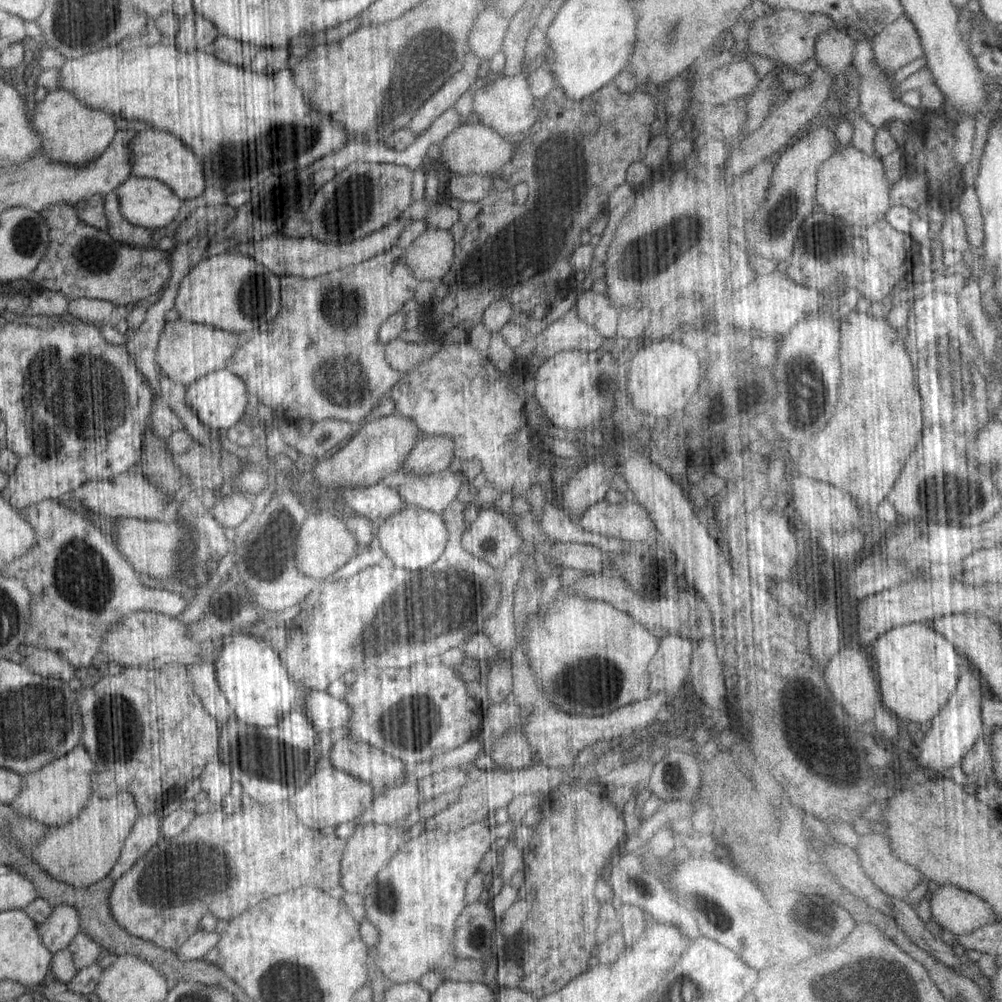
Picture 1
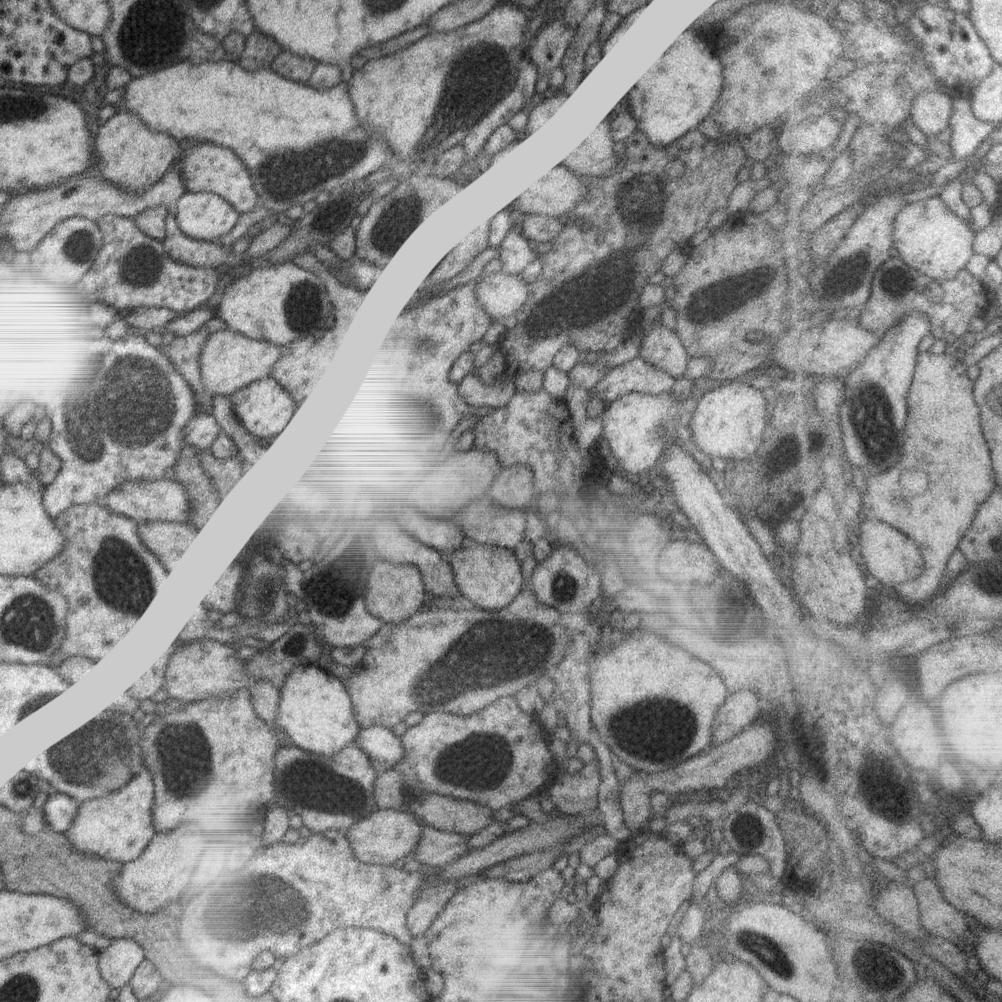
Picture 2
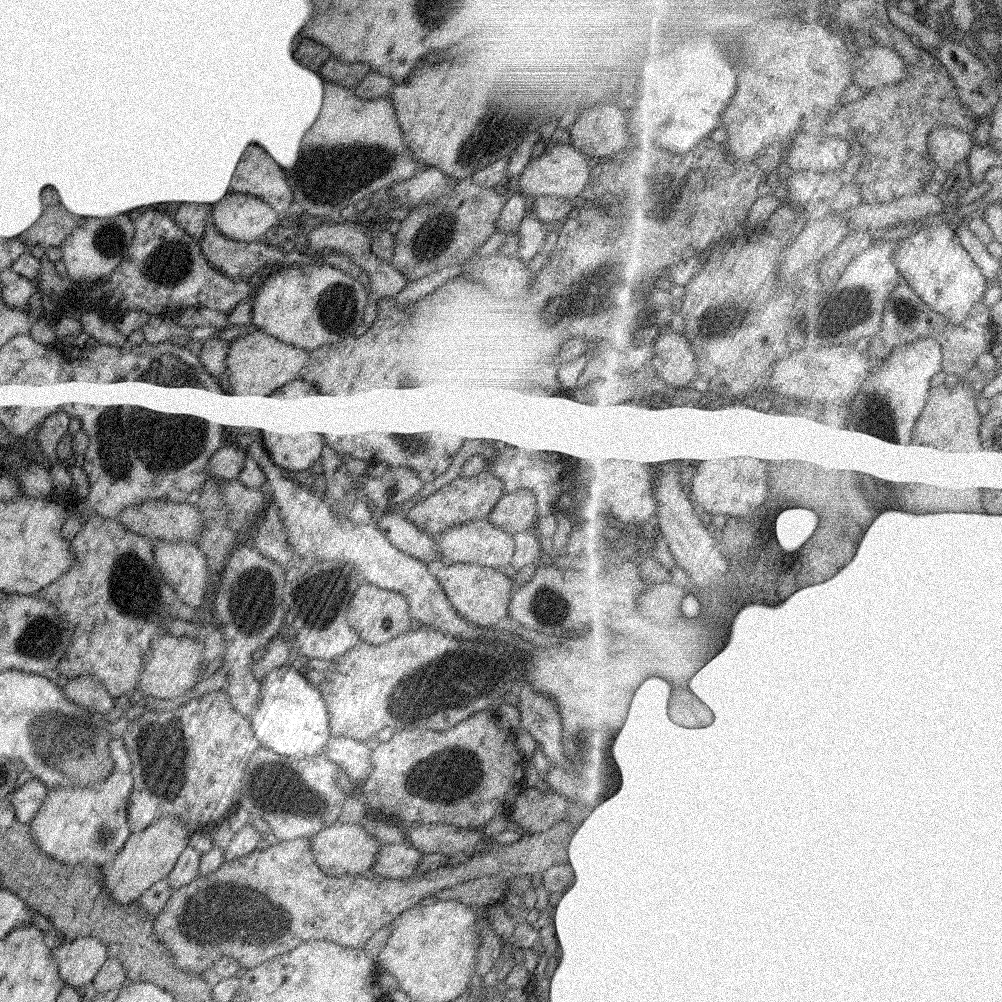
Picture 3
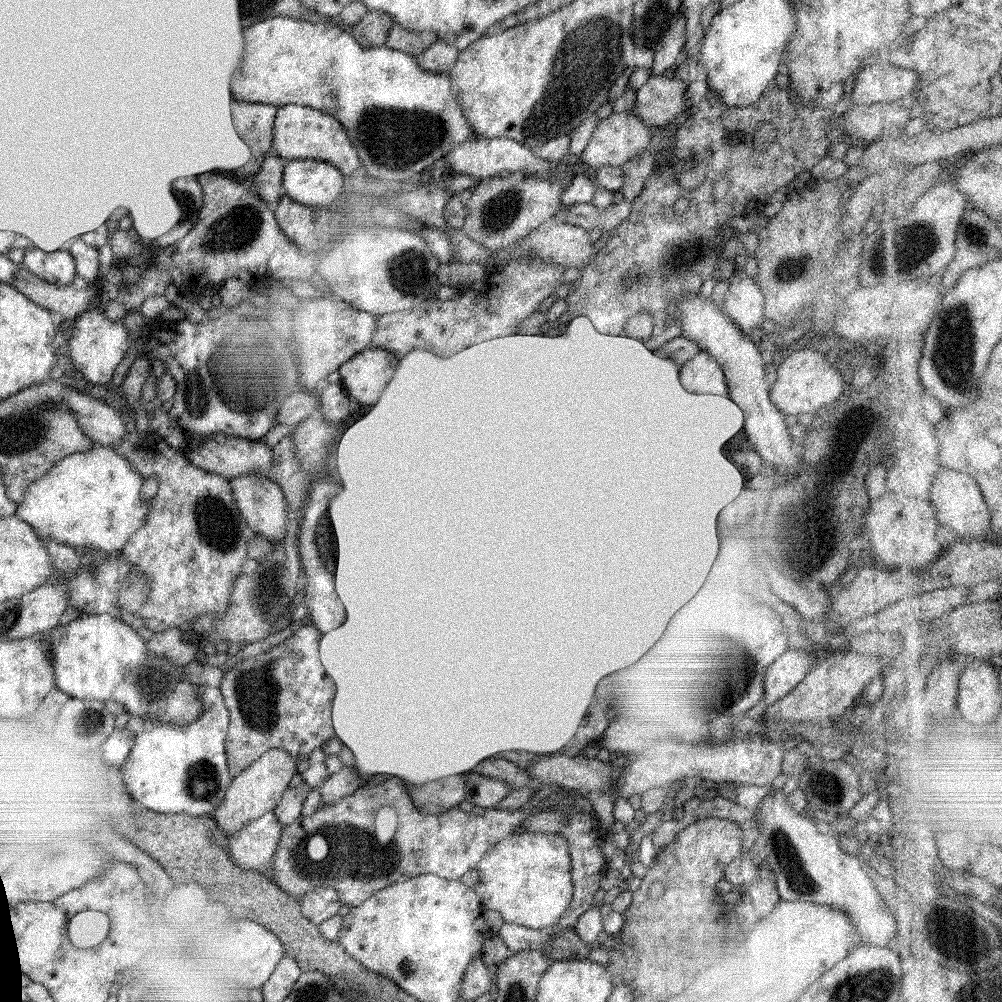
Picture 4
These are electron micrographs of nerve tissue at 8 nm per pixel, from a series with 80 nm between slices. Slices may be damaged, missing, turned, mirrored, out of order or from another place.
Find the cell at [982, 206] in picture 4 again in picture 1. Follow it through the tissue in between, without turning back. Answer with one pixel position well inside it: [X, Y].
[850, 185]

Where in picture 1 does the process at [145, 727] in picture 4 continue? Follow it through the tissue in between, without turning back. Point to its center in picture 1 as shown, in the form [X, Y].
[53, 796]

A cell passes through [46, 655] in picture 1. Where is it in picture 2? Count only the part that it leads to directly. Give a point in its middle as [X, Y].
[76, 671]

